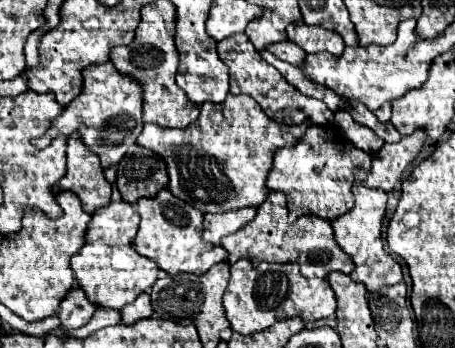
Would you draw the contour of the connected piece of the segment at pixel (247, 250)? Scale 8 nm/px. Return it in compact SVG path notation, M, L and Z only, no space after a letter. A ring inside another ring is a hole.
M265 200L257 208L257 216L247 226L243 226L231 236L225 236L221 240L221 246L229 252L229 264L235 264L241 258L251 260L251 264L255 266L259 262L295 262L299 264L299 270L305 278L327 278L327 274L333 270L339 270L343 274L351 274L353 270L351 258L347 258L347 254L339 250L339 244L333 238L331 222L313 216L303 216L295 224L289 224L287 208L273 212L273 202L269 200Z

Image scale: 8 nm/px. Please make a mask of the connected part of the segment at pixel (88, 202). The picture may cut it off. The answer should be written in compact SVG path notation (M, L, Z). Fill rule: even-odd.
M69 138L67 142L67 174L53 186L53 192L61 190L75 192L87 214L93 214L97 208L111 202L111 184L105 180L99 158L83 148L79 138Z

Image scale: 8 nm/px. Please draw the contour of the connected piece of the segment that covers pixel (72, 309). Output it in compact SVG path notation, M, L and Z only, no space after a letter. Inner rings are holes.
M73 288L73 290L69 290L67 298L61 302L57 316L61 320L61 328L73 330L73 328L85 326L91 320L93 312L95 312L95 306L91 306L91 302L87 302L87 296L83 294L83 290Z

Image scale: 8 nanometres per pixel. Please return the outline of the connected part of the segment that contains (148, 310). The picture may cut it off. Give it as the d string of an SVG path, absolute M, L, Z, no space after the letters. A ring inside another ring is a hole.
M141 294L139 298L135 298L135 302L127 304L121 310L121 322L123 324L131 324L131 322L137 322L141 318L151 318L151 314L153 314L153 308L151 308L149 296Z

